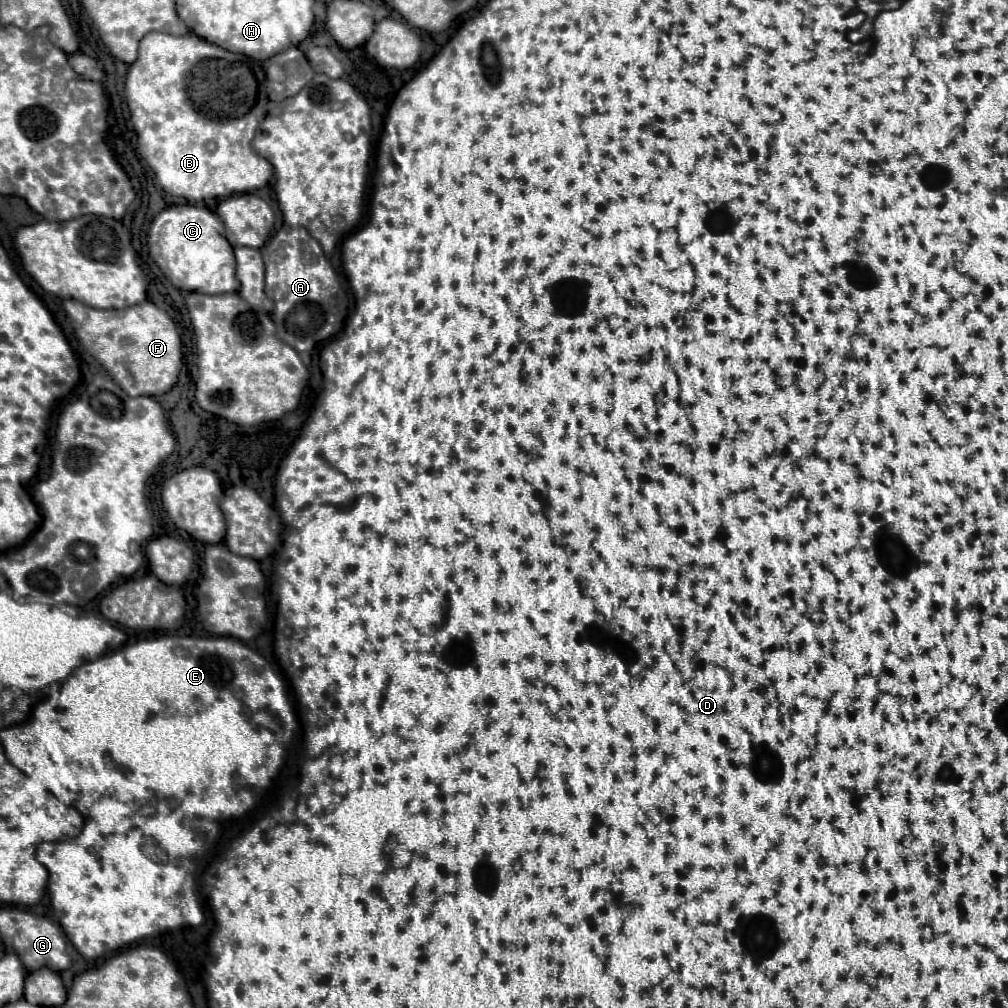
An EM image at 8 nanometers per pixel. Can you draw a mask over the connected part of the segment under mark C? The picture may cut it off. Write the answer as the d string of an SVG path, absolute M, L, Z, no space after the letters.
M172 205L154 217L148 229L148 251L176 289L206 295L232 293L238 291L240 283L236 279L232 247L222 233L222 221L210 209L196 205Z

